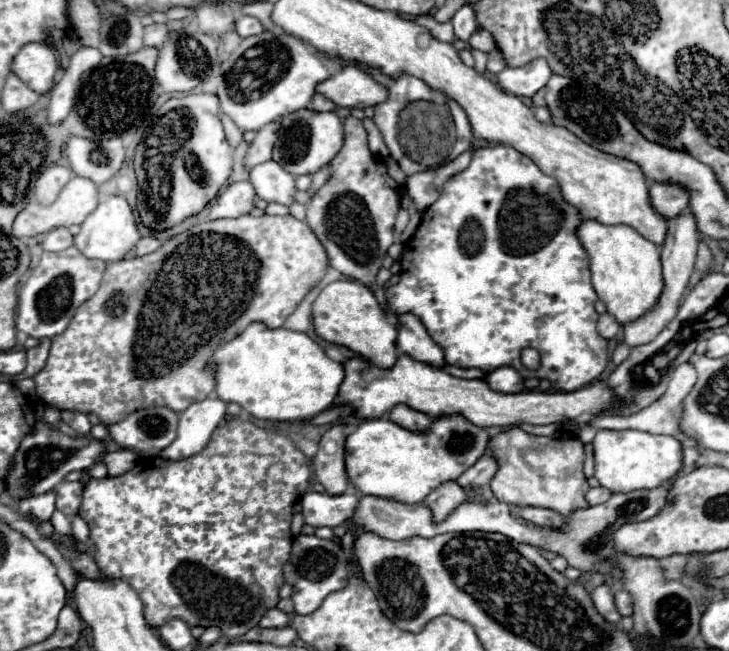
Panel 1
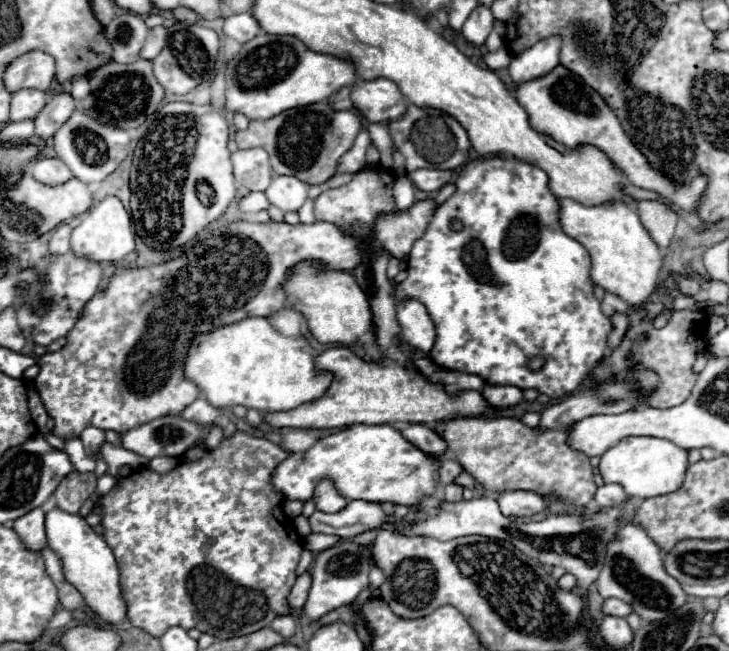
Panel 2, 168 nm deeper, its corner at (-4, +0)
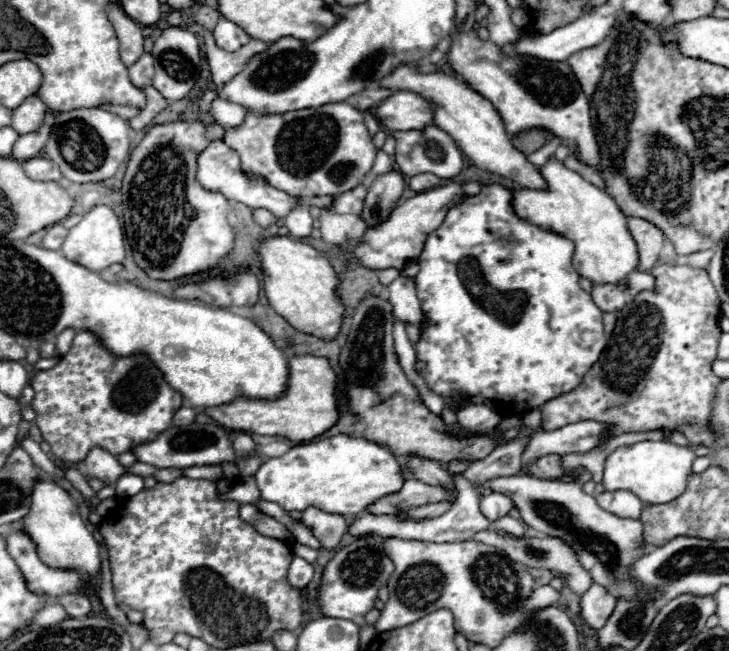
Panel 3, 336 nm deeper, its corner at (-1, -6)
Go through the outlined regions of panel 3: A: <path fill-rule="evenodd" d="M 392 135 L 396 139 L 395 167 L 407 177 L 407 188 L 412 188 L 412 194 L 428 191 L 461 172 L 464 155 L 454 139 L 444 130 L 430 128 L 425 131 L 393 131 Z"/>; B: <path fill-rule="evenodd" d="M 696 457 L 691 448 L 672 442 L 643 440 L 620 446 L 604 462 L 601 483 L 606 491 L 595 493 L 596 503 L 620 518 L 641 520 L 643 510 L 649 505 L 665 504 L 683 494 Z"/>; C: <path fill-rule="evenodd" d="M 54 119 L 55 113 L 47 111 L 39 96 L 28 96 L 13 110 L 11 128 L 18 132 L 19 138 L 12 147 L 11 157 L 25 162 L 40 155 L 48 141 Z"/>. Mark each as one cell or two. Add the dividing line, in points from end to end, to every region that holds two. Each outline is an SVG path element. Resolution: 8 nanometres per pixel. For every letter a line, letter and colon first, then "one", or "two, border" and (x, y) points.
A: two, border (407, 179), (411, 175), (430, 172), (442, 181)
B: two, border (606, 491), (627, 489), (635, 493), (647, 506)
C: two, border (47, 111), (38, 129), (19, 135)

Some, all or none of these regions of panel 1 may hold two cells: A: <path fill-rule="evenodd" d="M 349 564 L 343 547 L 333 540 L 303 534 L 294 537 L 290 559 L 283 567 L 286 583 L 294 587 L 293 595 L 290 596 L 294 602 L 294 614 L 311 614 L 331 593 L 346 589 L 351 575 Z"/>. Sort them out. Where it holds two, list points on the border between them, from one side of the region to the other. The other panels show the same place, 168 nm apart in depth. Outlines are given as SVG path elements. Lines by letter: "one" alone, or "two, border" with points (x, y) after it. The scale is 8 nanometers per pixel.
A: one

